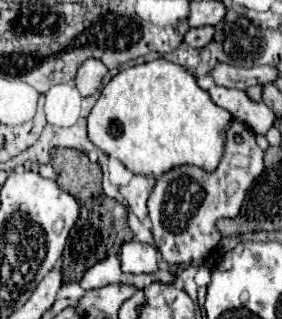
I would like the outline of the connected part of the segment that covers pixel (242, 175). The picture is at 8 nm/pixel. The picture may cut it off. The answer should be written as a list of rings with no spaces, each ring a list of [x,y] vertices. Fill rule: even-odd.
[[[234,120],[228,130],[224,158],[214,172],[204,172],[196,166],[180,166],[162,174],[148,200],[152,234],[162,260],[170,266],[202,264],[208,252],[214,250],[222,238],[216,228],[216,220],[238,216],[248,188],[262,172],[264,150],[258,148],[250,128]],[[236,136],[242,138],[236,140]]]

